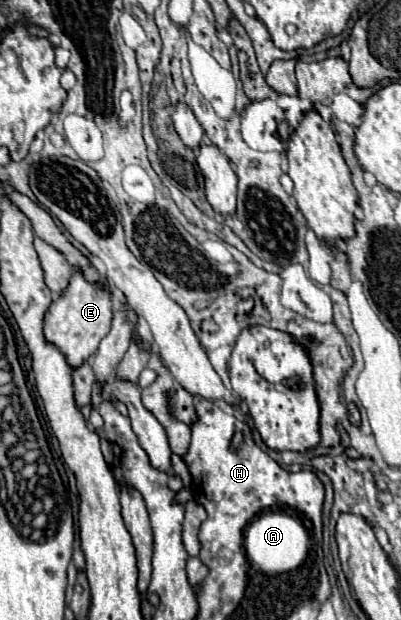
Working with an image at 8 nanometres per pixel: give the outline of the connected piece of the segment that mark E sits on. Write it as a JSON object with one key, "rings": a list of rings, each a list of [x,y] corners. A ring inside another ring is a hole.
{"rings":[[[75,269],[67,289],[51,303],[45,313],[45,339],[57,345],[67,357],[71,367],[79,367],[91,353],[97,351],[99,341],[109,333],[113,319],[113,301],[109,295],[109,285],[105,281],[91,283],[81,271]]]}

